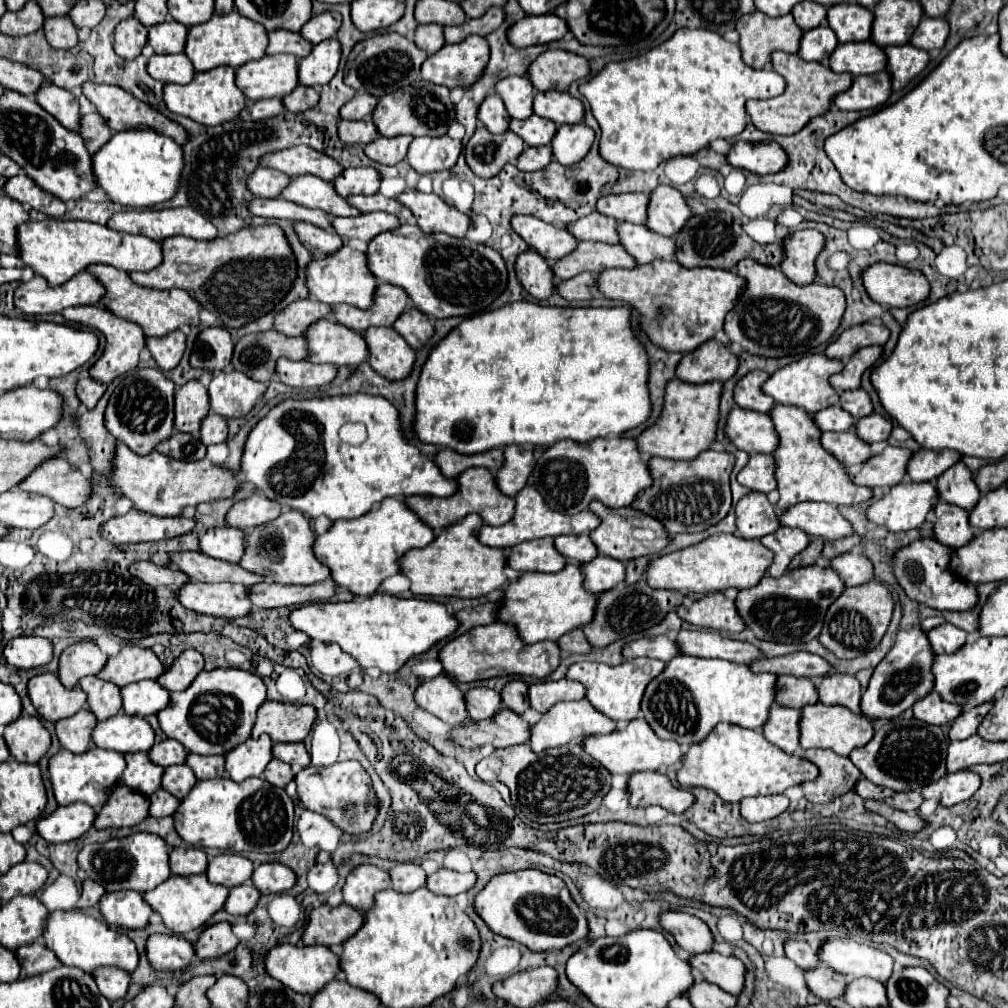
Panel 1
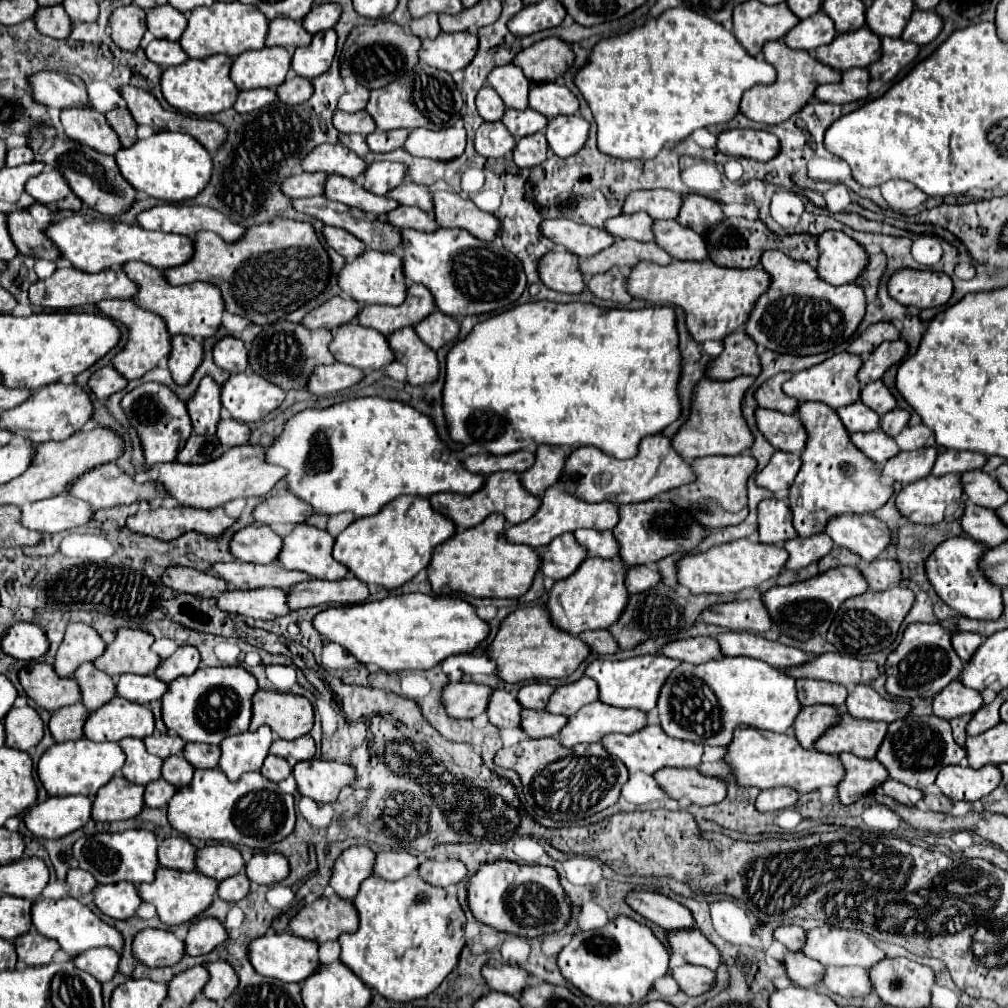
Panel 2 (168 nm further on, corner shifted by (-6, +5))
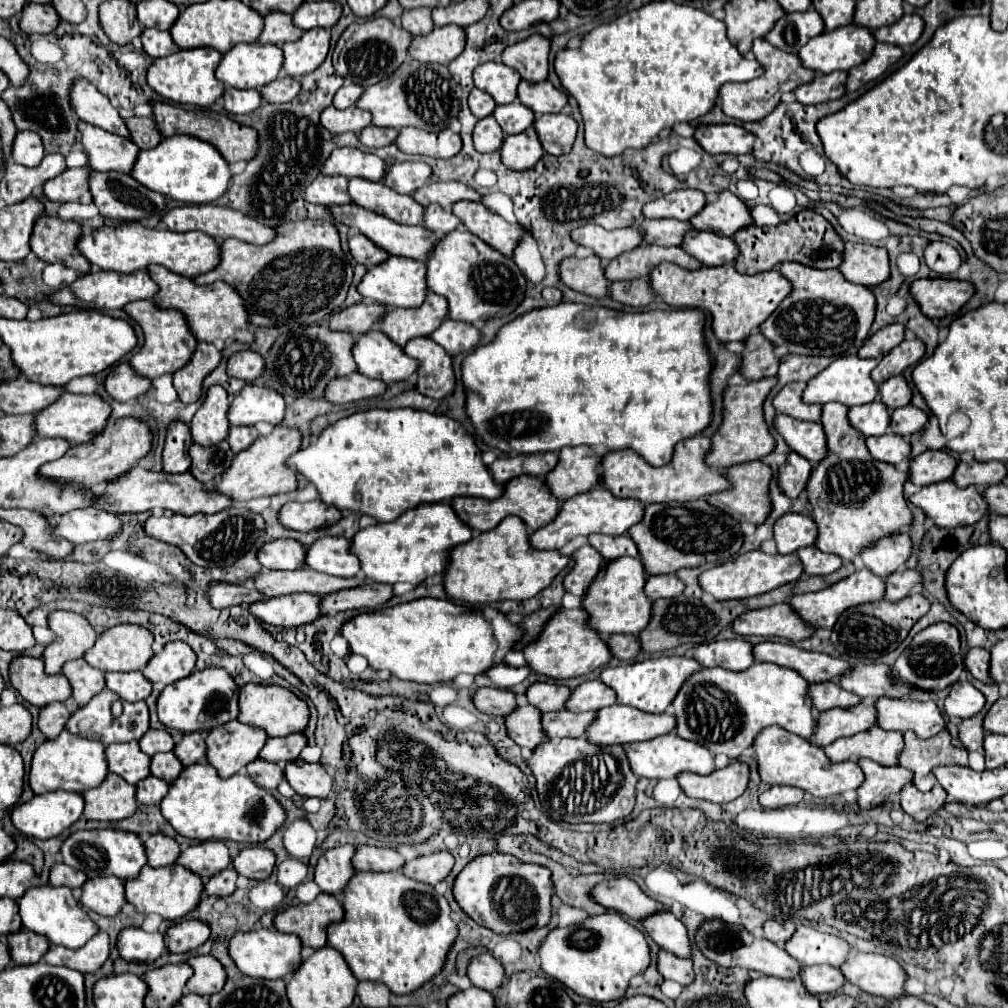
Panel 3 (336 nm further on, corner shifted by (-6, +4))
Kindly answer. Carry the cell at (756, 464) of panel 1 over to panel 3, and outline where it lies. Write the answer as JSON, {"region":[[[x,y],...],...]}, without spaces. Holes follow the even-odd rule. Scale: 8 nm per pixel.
{"region":[[[790,452],[786,464],[780,468],[780,474],[778,474],[784,494],[788,498],[798,498],[800,492],[806,488],[810,472],[812,472],[812,464],[804,456]]]}

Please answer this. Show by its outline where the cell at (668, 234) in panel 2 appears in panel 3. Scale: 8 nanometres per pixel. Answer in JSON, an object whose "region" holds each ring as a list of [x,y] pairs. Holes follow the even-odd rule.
{"region":[[[692,230],[686,234],[682,248],[690,256],[698,258],[704,266],[724,266],[738,258],[738,246],[734,244],[734,238],[724,238],[714,232]]]}

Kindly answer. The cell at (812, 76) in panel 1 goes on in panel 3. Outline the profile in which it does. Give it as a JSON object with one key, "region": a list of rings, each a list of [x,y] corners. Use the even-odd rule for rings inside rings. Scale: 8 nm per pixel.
{"region":[[[764,38],[754,40],[752,52],[756,56],[756,60],[762,64],[764,68],[764,76],[754,78],[750,82],[742,82],[742,84],[724,84],[718,92],[718,102],[722,106],[722,112],[734,120],[742,120],[742,122],[754,122],[764,118],[766,114],[770,114],[774,110],[774,106],[780,102],[784,92],[792,92],[794,88],[798,88],[800,84],[808,84],[810,80],[814,80],[814,72],[810,72],[808,68],[804,68],[798,62],[798,56],[792,56],[784,50],[778,50],[774,46],[770,46]]]}

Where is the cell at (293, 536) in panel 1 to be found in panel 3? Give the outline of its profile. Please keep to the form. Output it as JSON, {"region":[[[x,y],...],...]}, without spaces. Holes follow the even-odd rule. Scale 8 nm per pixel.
{"region":[[[324,536],[308,548],[306,564],[312,570],[352,578],[360,572],[360,560],[350,552],[350,542],[342,536]]]}

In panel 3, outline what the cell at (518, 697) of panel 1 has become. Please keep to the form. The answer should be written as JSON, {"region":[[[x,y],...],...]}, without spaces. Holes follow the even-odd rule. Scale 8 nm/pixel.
{"region":[[[536,682],[528,688],[526,698],[532,706],[542,712],[558,712],[566,708],[566,700],[570,698],[572,690],[564,684],[554,682]]]}

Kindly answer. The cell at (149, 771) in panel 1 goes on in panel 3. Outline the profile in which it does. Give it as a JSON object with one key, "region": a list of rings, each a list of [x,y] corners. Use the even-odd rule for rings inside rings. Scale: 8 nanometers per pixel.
{"region":[[[136,740],[110,744],[106,748],[106,762],[108,770],[122,776],[128,784],[138,784],[150,774],[150,756],[140,750]]]}

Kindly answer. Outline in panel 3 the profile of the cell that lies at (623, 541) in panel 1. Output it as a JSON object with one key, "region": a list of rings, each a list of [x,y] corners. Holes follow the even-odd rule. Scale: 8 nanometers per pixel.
{"region":[[[704,498],[684,504],[650,504],[646,506],[642,522],[632,526],[628,534],[640,550],[648,576],[674,574],[680,568],[698,568],[706,564],[718,566],[736,558],[744,544],[740,522],[708,504]]]}

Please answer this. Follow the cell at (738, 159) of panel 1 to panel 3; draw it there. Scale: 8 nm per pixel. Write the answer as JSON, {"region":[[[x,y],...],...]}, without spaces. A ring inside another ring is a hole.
{"region":[[[702,124],[694,132],[694,140],[708,154],[748,154],[754,136],[738,124]]]}

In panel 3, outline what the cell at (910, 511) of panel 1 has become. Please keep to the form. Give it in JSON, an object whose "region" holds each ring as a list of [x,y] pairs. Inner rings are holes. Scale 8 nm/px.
{"region":[[[944,480],[938,484],[930,484],[924,486],[918,494],[910,496],[910,502],[918,508],[922,508],[926,512],[928,518],[934,520],[934,524],[942,526],[942,528],[958,528],[958,526],[972,526],[976,524],[980,518],[984,518],[988,514],[988,504],[984,500],[984,496],[980,492],[976,492],[974,486],[968,488],[958,488],[952,480]]]}

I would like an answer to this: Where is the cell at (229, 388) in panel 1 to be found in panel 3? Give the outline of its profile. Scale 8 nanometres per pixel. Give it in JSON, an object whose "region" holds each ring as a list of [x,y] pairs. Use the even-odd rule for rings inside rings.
{"region":[[[246,384],[244,390],[234,398],[228,410],[230,426],[254,426],[258,422],[268,422],[278,426],[284,418],[284,398],[266,386]]]}

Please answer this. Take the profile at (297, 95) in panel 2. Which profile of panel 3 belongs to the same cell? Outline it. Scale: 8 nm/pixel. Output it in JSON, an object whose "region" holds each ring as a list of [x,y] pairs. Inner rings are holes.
{"region":[[[284,76],[284,78],[276,78],[272,84],[266,84],[260,92],[262,92],[262,98],[270,104],[284,104],[298,96],[300,84],[294,78]]]}

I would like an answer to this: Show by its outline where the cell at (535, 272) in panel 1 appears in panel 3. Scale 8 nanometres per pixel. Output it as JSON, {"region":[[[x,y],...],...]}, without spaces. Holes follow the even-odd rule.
{"region":[[[598,256],[590,258],[566,258],[560,266],[562,282],[592,298],[604,298],[608,294],[608,280],[604,276],[604,262]]]}

